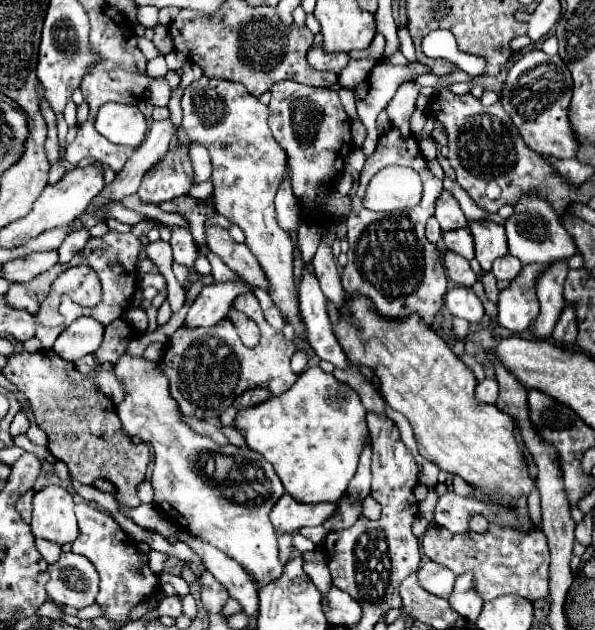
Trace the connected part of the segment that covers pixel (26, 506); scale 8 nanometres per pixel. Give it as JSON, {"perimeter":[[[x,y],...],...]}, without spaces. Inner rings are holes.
{"perimeter":[[[28,491],[26,495],[22,495],[22,497],[18,499],[16,509],[18,509],[18,513],[22,515],[22,519],[24,519],[26,523],[30,523],[30,515],[32,515],[32,491]]]}

